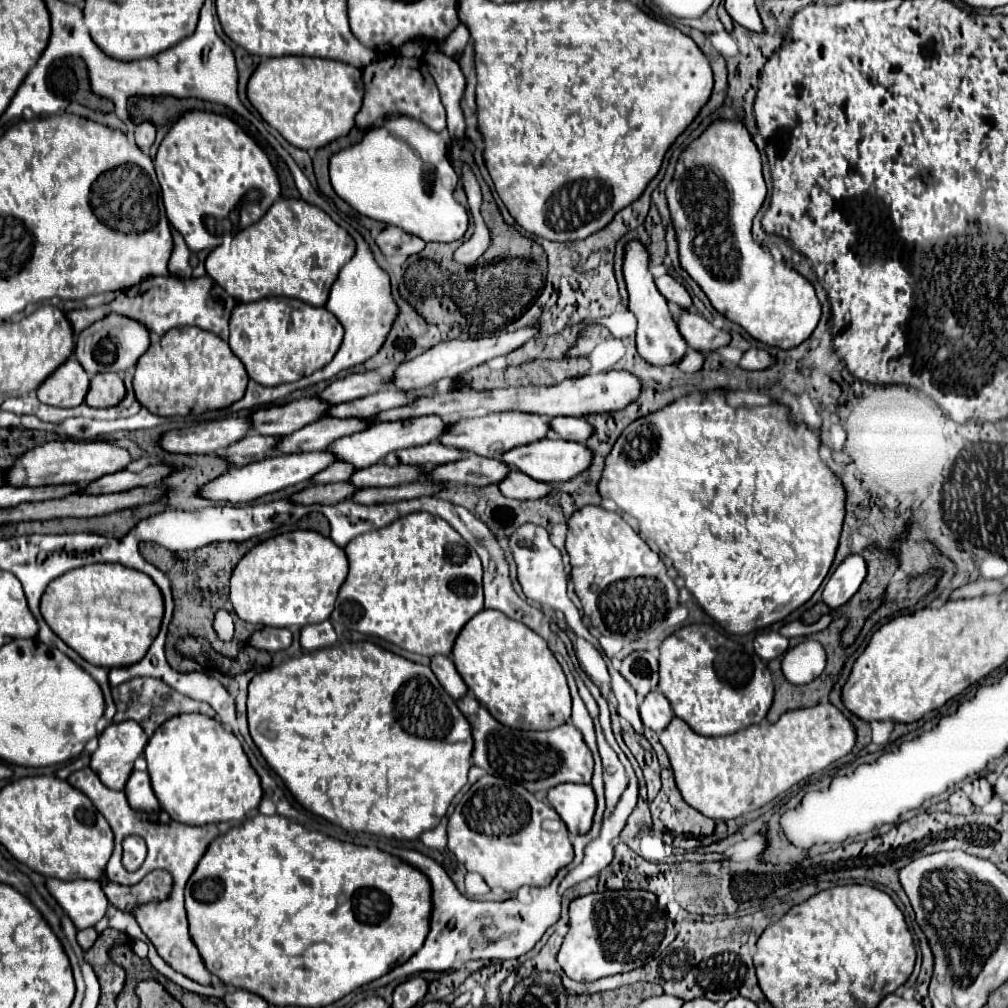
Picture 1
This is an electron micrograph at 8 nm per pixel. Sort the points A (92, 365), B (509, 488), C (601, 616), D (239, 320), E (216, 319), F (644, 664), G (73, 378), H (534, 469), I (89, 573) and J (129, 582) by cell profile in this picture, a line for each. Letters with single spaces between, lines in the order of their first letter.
A
B
C
D
E
F
G
H
I J

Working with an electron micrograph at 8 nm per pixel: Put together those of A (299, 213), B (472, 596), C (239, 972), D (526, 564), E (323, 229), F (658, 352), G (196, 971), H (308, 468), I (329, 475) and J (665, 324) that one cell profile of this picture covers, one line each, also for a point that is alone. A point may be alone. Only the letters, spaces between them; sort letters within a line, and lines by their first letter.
A E
B
C
D
F J
G
H
I

